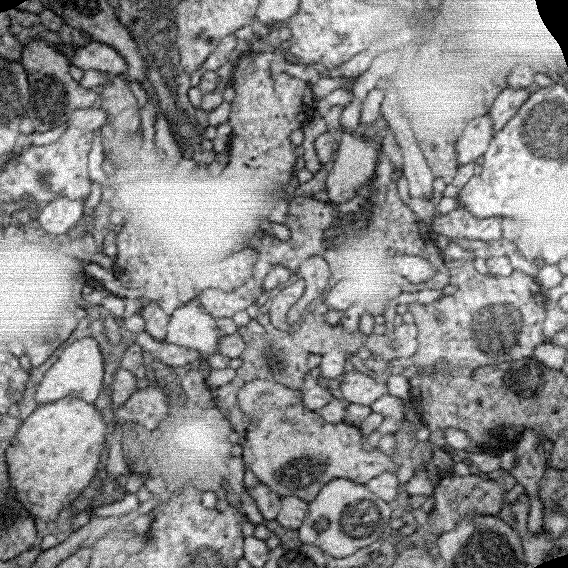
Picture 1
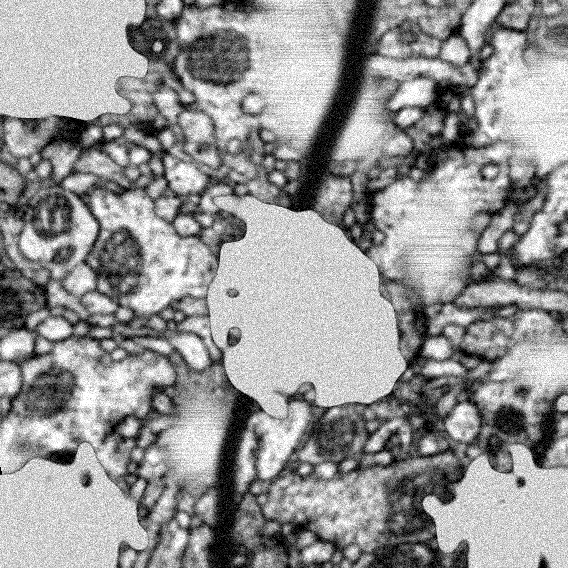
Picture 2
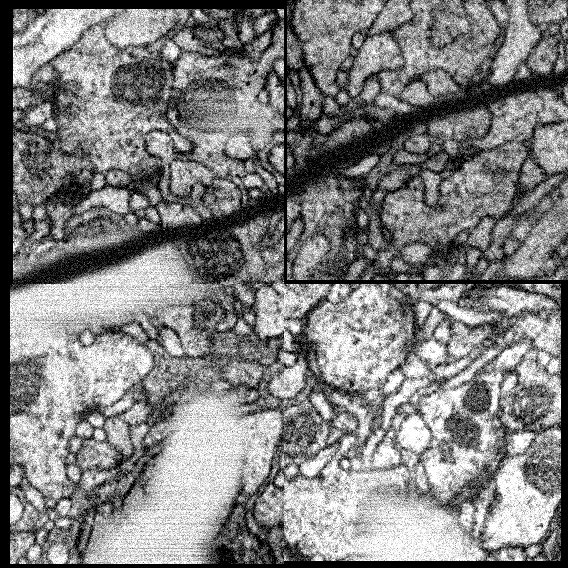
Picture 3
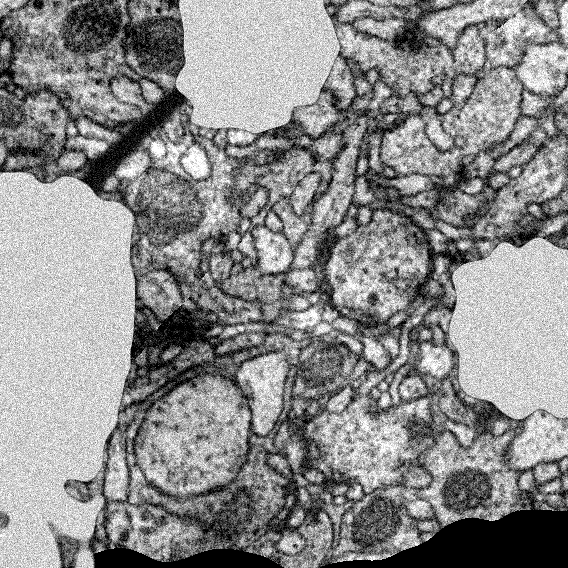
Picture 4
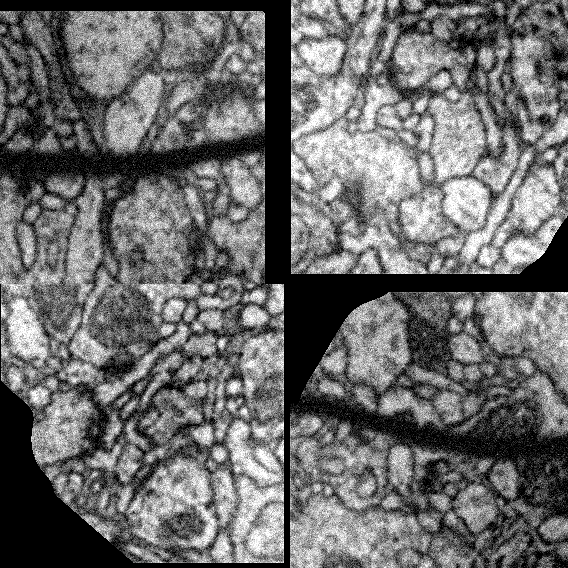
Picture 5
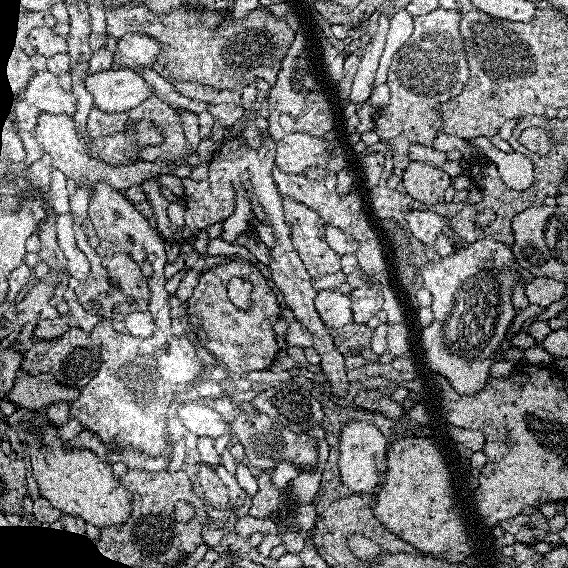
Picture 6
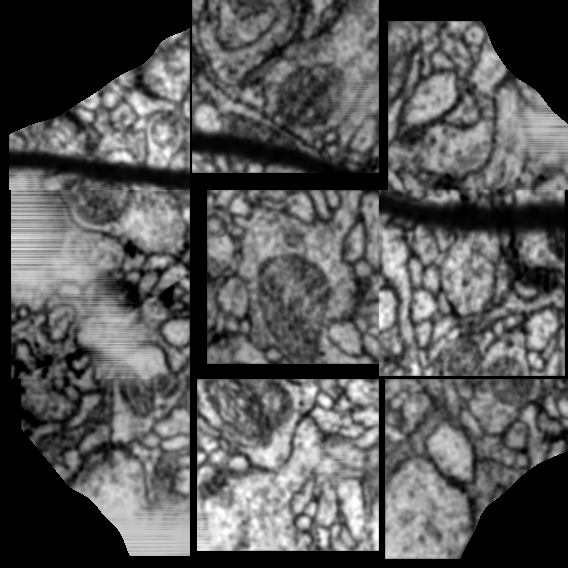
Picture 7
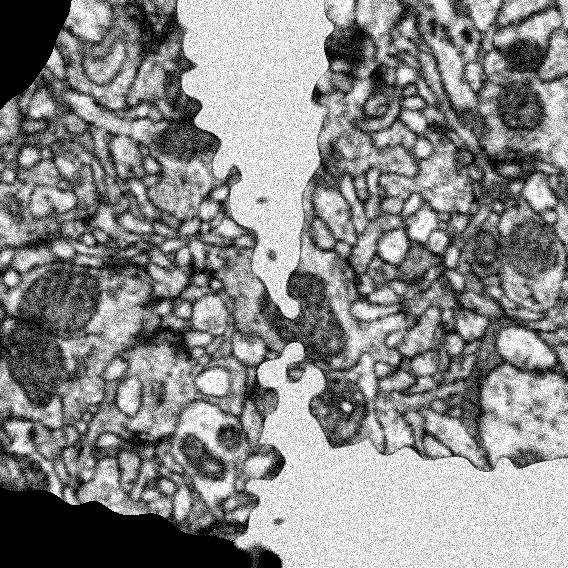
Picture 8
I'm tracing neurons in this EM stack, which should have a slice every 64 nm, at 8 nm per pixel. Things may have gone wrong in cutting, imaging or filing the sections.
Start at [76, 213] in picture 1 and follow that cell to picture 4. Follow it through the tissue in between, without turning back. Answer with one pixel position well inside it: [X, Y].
[436, 361]

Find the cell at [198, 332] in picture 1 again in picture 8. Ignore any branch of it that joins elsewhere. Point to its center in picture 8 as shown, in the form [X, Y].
[393, 247]

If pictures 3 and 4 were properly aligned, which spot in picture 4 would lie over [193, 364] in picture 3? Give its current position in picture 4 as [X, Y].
[193, 306]

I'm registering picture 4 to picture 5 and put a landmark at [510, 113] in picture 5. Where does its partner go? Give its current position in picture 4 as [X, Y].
[518, 164]

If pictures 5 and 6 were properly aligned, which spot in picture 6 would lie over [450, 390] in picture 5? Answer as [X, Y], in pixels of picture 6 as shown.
[546, 303]

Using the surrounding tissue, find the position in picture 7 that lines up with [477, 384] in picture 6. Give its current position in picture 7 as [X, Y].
[268, 457]

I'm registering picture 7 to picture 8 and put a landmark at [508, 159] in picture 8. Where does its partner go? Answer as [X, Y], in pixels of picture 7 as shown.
[531, 282]

